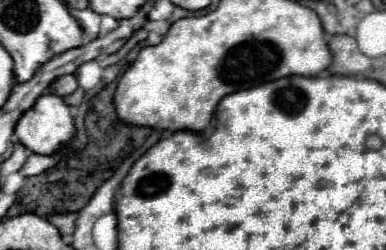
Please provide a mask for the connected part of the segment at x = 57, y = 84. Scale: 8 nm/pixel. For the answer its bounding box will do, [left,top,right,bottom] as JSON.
[49,74,79,96]

